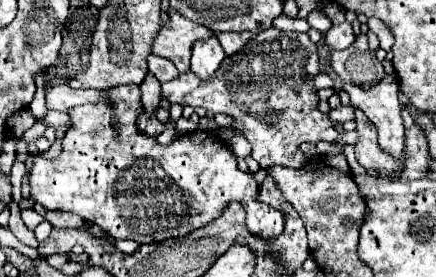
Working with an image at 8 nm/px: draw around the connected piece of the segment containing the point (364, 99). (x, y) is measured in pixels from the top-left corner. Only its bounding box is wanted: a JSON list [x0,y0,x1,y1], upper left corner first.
[340,73,404,161]

